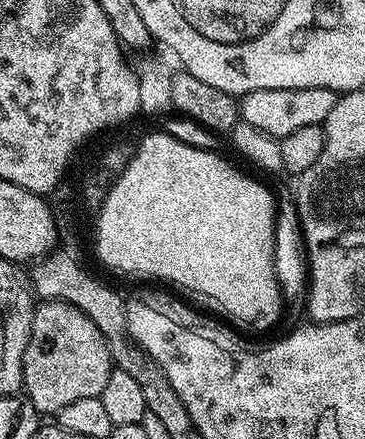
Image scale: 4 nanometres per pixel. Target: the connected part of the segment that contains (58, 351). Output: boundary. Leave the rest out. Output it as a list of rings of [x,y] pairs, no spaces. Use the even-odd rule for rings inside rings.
[[[44,300],[32,311],[32,327],[30,340],[24,357],[24,388],[23,393],[34,404],[36,411],[42,416],[59,415],[66,404],[74,404],[74,400],[99,398],[102,388],[106,388],[106,380],[110,380],[110,372],[114,369],[112,353],[108,342],[98,332],[98,324],[86,316],[74,304]]]

